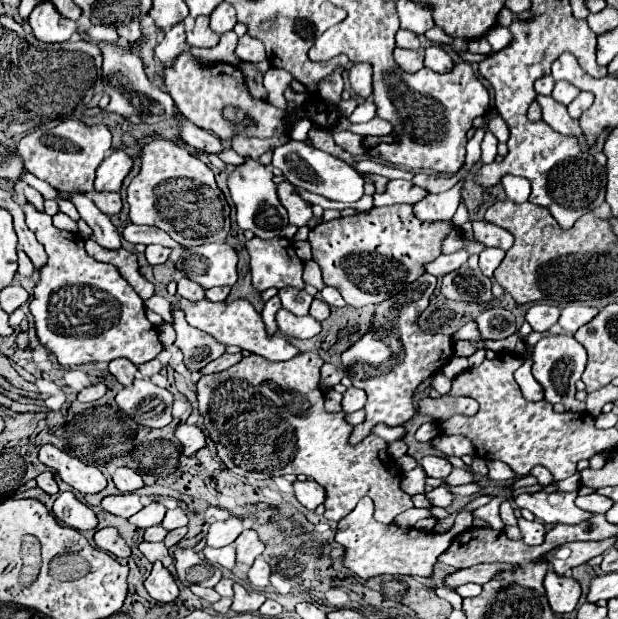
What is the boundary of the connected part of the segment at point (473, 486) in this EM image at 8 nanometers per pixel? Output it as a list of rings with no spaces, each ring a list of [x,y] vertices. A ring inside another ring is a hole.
[[[443,481],[442,486],[449,489],[454,495],[470,496],[478,493],[478,489],[481,489],[481,486],[478,483],[469,483],[462,486],[452,487]]]

